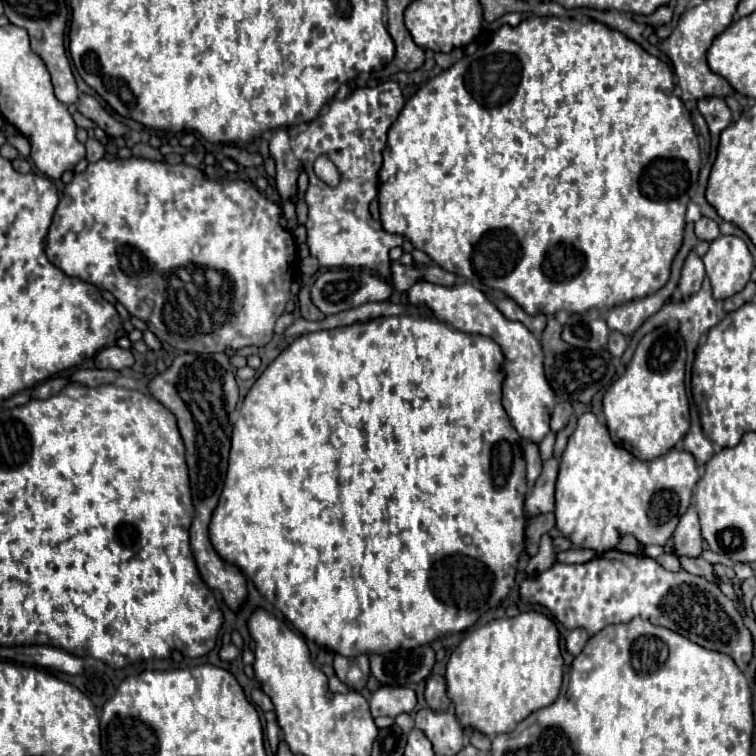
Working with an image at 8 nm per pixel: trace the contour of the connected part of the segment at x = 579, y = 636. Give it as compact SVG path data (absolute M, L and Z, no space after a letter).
M572 629L566 639L566 647L572 655L578 655L582 651L582 647L586 645L586 641L588 641L588 633L584 629Z

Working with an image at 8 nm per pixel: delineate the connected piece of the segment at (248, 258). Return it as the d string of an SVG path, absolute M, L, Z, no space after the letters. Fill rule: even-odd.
M130 157L130 159L116 159L116 161L106 161L100 159L96 163L90 163L88 169L80 175L74 175L72 183L66 185L64 195L58 203L58 209L54 213L50 233L48 233L48 245L46 245L46 255L52 265L60 267L66 275L78 277L82 281L88 281L96 287L108 289L134 317L148 321L150 319L150 331L164 343L172 345L174 349L180 351L194 351L194 353L222 353L226 347L232 349L244 349L248 345L262 347L270 343L274 335L274 323L276 319L284 313L286 301L290 299L290 283L292 283L292 267L296 259L296 243L294 237L280 227L280 217L282 217L282 207L256 189L254 183L244 181L244 179L228 179L224 177L222 181L212 181L208 179L198 167L180 163L180 165L168 165L162 161L150 161L150 159L140 159L140 157ZM184 267L182 277L172 277L176 269Z

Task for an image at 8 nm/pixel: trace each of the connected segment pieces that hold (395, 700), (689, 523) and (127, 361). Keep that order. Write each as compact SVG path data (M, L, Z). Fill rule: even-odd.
M382 685L370 697L372 717L380 717L380 715L396 717L400 713L412 713L414 707L416 707L416 691L408 687Z
M690 505L684 517L680 517L672 539L678 555L690 555L690 557L702 555L702 535L700 535L700 523L694 505Z
M104 347L96 353L96 359L94 359L94 365L98 369L126 369L126 367L132 367L134 365L134 355L126 349L120 349L120 347Z

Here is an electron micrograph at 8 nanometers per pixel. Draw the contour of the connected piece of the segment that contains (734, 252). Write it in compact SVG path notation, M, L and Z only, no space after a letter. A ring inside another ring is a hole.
M722 235L712 241L702 259L706 265L706 275L712 283L714 299L728 299L744 289L754 269L754 259L748 245L734 235Z

